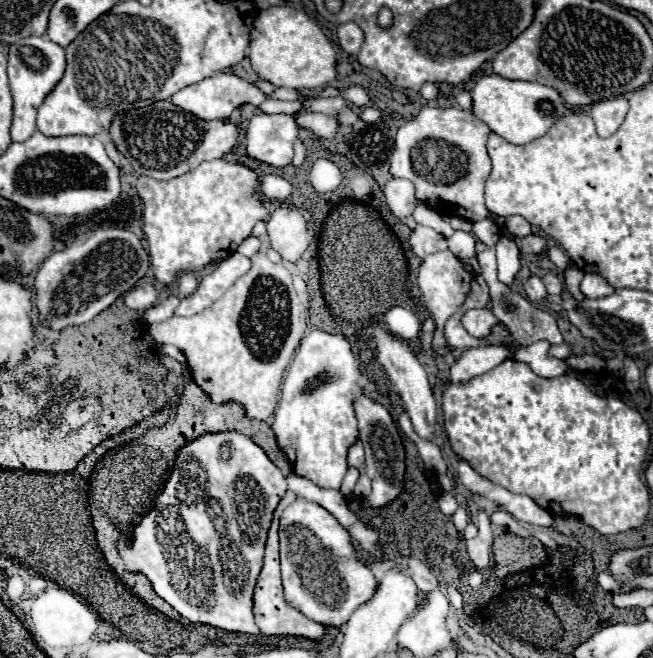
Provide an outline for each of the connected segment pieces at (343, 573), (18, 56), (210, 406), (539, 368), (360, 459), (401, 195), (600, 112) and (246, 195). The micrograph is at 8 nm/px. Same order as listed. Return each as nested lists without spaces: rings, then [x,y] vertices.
[[[296,498],[282,512],[278,532],[280,532],[280,564],[282,564],[284,596],[304,616],[320,624],[342,626],[346,624],[350,614],[358,608],[358,604],[364,604],[366,600],[370,600],[370,596],[374,596],[374,588],[378,586],[378,582],[372,570],[356,558],[348,530],[326,508],[306,498]]]
[[[30,36],[22,38],[16,44],[10,46],[8,52],[8,78],[10,78],[10,90],[13,98],[13,121],[10,134],[12,140],[28,140],[32,132],[36,130],[36,112],[50,92],[54,84],[62,78],[62,72],[66,68],[66,54],[64,48],[54,44],[48,36]]]
[[[188,384],[186,390],[184,390],[184,396],[182,396],[182,402],[178,406],[178,412],[176,416],[172,418],[172,422],[166,422],[158,428],[152,428],[148,430],[146,434],[142,434],[140,438],[124,444],[124,446],[118,446],[114,448],[114,452],[122,452],[124,456],[122,458],[132,458],[132,474],[128,474],[128,488],[134,486],[134,458],[150,458],[150,464],[158,464],[158,472],[162,470],[164,476],[170,474],[170,468],[174,464],[174,452],[186,442],[186,440],[192,440],[194,436],[200,436],[202,432],[224,432],[224,430],[238,430],[246,436],[250,436],[260,448],[264,448],[264,452],[270,456],[270,460],[282,470],[284,476],[288,476],[292,472],[292,464],[288,462],[288,458],[284,456],[284,452],[280,450],[278,442],[276,442],[276,434],[274,430],[270,428],[268,430],[268,424],[262,422],[262,420],[252,420],[246,416],[246,410],[242,404],[238,402],[226,402],[226,404],[214,404],[208,394],[198,386],[198,384]]]
[[[538,340],[530,346],[516,346],[512,350],[512,356],[516,360],[530,364],[530,368],[542,378],[556,378],[556,376],[562,376],[572,370],[566,364],[566,360],[558,360],[558,358],[548,356],[548,350],[550,350],[550,344],[546,340]]]
[[[358,440],[348,450],[348,464],[354,466],[354,468],[362,468],[362,464],[365,461],[365,452],[362,442]]]
[[[390,178],[386,182],[384,196],[386,196],[386,204],[388,204],[390,212],[398,220],[412,216],[416,204],[418,204],[418,200],[414,196],[414,184],[410,184],[410,180],[402,180],[402,178]]]
[[[624,96],[600,100],[590,108],[590,116],[594,118],[600,136],[612,136],[624,122],[626,112],[628,112],[628,100]]]
[[[226,160],[202,162],[192,172],[172,178],[154,180],[140,176],[136,190],[144,200],[144,234],[154,278],[170,286],[180,272],[196,272],[210,262],[224,260],[252,234],[258,220],[268,220],[268,210],[256,196],[258,176],[242,166]]]

